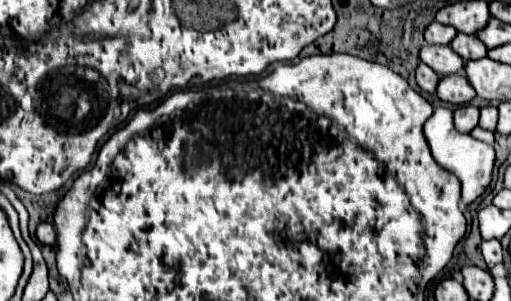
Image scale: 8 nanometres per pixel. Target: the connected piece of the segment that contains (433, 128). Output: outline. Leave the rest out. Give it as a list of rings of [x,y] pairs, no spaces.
[[[437,107],[433,111],[433,115],[427,119],[427,123],[423,127],[423,133],[425,133],[425,139],[429,143],[433,159],[443,169],[451,171],[453,175],[457,175],[461,179],[461,185],[463,185],[463,203],[469,205],[471,201],[475,201],[485,191],[485,187],[491,181],[491,171],[493,171],[493,163],[495,163],[495,151],[493,151],[493,147],[487,145],[487,143],[483,143],[483,141],[479,141],[479,139],[473,139],[469,133],[455,131],[453,115],[451,115],[449,107]]]

